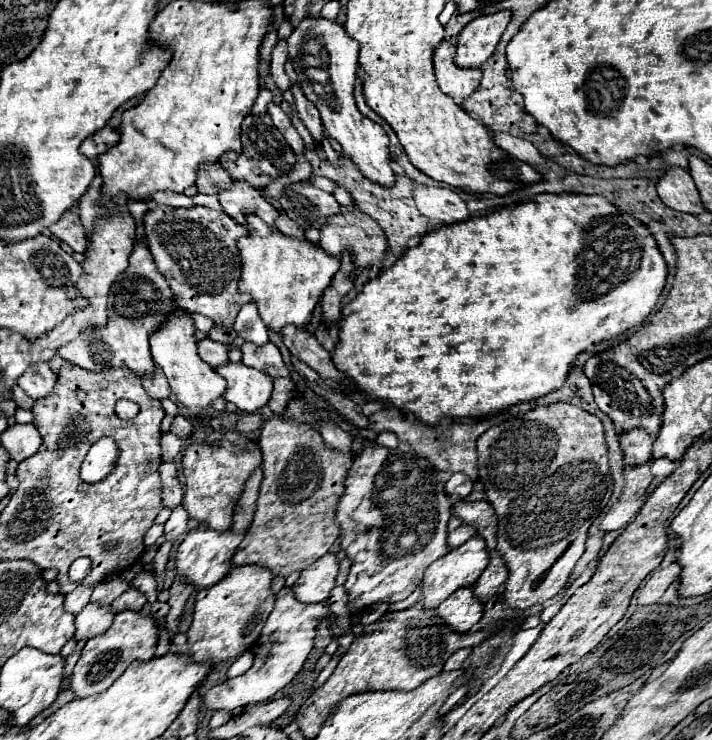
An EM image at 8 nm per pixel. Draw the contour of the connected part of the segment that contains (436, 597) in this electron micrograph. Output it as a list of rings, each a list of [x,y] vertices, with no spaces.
[[[474,534],[470,540],[466,540],[462,546],[450,550],[446,556],[442,556],[440,560],[432,562],[422,578],[422,596],[420,602],[424,608],[438,608],[440,602],[444,602],[450,594],[454,594],[458,588],[464,586],[472,586],[478,576],[484,572],[484,568],[488,566],[488,550],[486,550],[486,542]]]

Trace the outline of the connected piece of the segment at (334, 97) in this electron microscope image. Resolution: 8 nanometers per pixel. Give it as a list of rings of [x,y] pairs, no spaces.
[[[306,18],[290,34],[288,56],[292,58],[294,70],[298,74],[298,84],[302,86],[308,100],[312,100],[320,112],[326,134],[336,140],[344,154],[358,166],[358,170],[374,184],[384,188],[396,182],[396,174],[390,166],[392,156],[388,150],[388,136],[376,124],[364,118],[354,102],[354,82],[358,70],[358,44],[344,32],[344,28],[326,18]]]

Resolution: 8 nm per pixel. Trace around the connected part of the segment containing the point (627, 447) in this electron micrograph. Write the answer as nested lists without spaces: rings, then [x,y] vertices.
[[[640,428],[630,430],[630,432],[626,432],[626,434],[620,436],[622,452],[634,464],[646,464],[650,460],[652,444],[654,444],[654,436],[648,436],[648,432],[640,430]]]

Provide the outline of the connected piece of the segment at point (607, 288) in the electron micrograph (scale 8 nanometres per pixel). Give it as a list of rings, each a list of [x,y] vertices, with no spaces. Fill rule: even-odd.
[[[540,194],[534,202],[526,202],[514,208],[500,208],[466,222],[440,226],[426,234],[418,246],[408,248],[394,266],[372,278],[364,290],[342,308],[340,340],[332,352],[334,366],[344,374],[344,382],[338,382],[338,390],[346,394],[362,392],[372,402],[390,402],[400,412],[410,412],[428,426],[436,426],[442,418],[486,416],[502,412],[514,404],[536,400],[564,384],[572,368],[572,360],[590,344],[616,338],[632,326],[642,324],[656,308],[666,282],[666,272],[666,262],[648,228],[634,220],[630,214],[612,206],[604,196]]]

